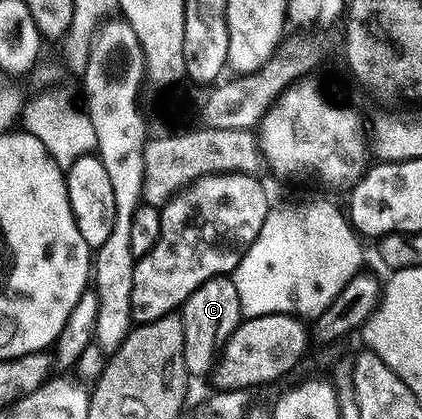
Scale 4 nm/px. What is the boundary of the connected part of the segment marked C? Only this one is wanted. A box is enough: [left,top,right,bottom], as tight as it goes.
[180,276,242,376]

